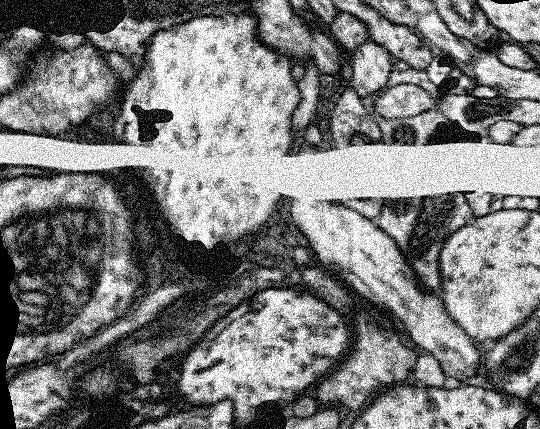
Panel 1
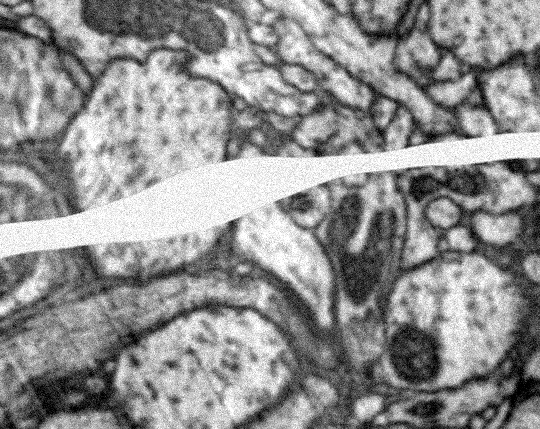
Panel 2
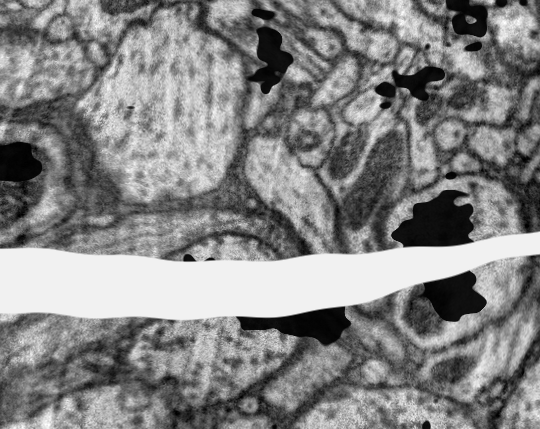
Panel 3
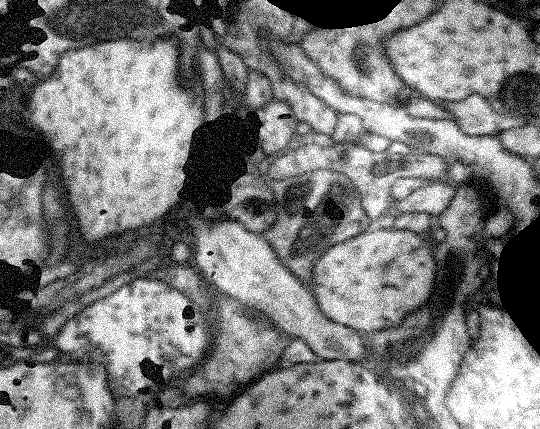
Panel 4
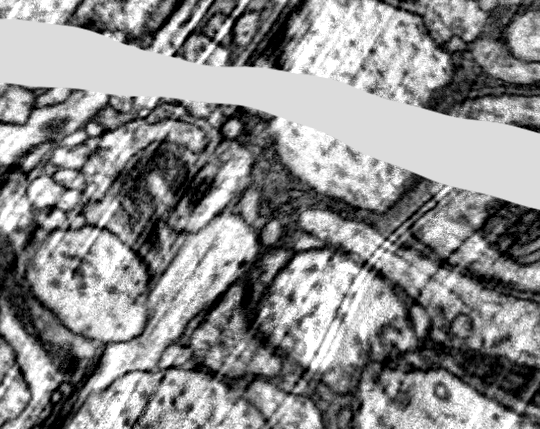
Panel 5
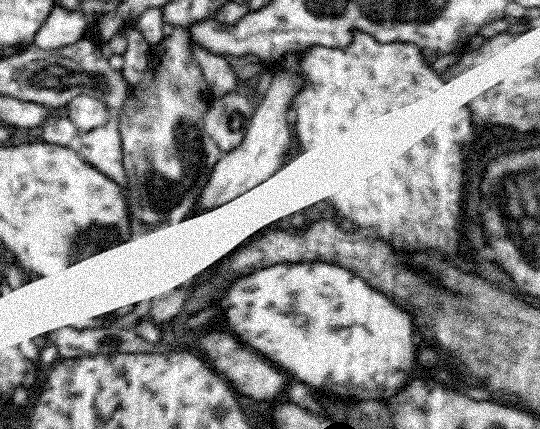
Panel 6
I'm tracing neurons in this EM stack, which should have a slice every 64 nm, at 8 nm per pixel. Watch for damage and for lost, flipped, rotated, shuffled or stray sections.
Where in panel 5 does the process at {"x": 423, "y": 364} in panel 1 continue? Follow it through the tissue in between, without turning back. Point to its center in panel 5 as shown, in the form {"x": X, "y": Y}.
{"x": 175, "y": 356}

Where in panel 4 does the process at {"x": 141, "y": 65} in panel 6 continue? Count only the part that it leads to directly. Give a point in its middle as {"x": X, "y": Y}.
{"x": 367, "y": 141}

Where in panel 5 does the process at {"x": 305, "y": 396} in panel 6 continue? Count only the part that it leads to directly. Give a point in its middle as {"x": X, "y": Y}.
{"x": 295, "y": 385}

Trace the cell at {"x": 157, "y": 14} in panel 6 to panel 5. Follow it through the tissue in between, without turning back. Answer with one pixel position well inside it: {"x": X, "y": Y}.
{"x": 121, "y": 101}

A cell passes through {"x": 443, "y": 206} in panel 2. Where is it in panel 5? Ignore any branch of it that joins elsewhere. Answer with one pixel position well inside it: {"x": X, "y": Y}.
{"x": 74, "y": 179}

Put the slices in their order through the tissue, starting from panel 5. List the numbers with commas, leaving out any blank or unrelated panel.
5, 4, 1, 3, 2, 6

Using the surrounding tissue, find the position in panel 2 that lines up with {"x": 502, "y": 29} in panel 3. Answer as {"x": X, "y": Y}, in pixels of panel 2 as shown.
{"x": 501, "y": 103}

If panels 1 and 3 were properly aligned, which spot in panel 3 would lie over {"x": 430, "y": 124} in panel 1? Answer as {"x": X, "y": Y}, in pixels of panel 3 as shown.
{"x": 385, "y": 125}

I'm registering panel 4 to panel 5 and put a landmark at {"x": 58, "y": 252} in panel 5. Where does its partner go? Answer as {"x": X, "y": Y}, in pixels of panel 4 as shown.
{"x": 400, "y": 253}

